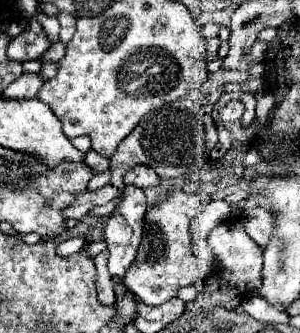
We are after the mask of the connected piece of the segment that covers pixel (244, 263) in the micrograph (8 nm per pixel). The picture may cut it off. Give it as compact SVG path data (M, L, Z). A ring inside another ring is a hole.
M224 221L220 225L216 225L210 233L208 233L208 245L214 251L214 257L218 259L218 271L220 275L232 285L236 287L240 293L258 293L258 285L260 285L260 277L262 277L262 247L258 243L254 243L246 231L242 229L242 225L238 225L236 221Z

